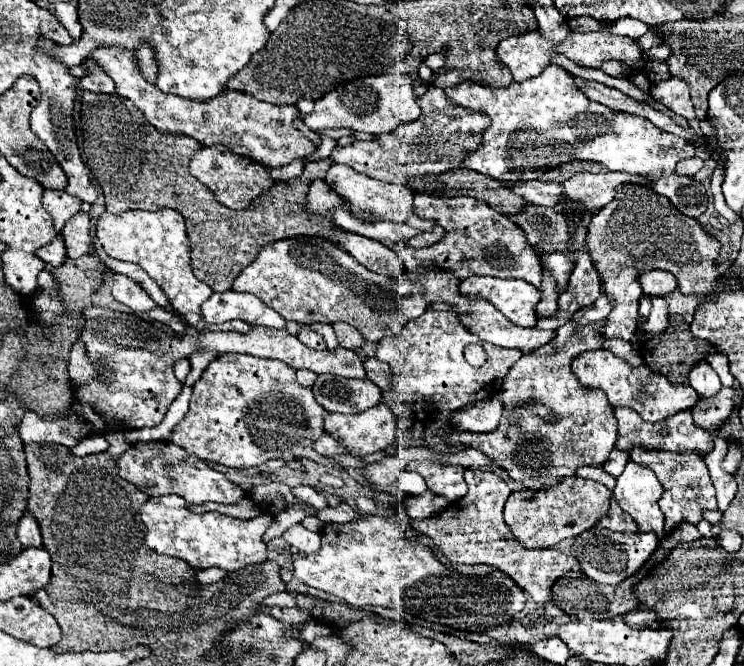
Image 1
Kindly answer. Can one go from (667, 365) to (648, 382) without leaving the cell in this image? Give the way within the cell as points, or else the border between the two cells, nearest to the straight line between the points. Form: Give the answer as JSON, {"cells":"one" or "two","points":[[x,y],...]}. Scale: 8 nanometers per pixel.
{"cells":"two","points":[[643,364],[646,364],[653,372],[662,374],[672,385],[687,385],[688,383]]}

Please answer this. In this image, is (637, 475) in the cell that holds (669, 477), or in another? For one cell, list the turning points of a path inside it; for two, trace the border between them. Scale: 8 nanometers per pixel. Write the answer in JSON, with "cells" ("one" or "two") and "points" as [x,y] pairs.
{"cells":"two","points":[[631,460],[653,471],[664,488],[662,497],[659,500],[659,506],[665,517],[666,535]]}

